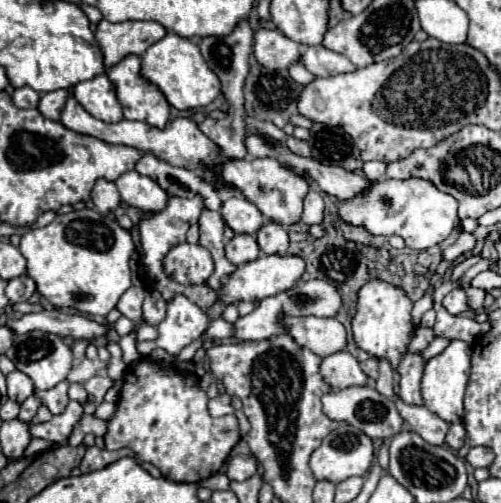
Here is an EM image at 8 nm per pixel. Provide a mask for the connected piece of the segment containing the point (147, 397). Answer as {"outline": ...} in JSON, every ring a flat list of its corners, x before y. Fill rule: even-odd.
{"outline":[[142,359,126,369,116,415,108,421,104,435,106,449,128,447,142,461,156,465,164,477,198,483,218,473,232,447,240,441,238,419,234,415,212,419,206,403,208,397,198,389,196,377,186,377,174,367]]}

